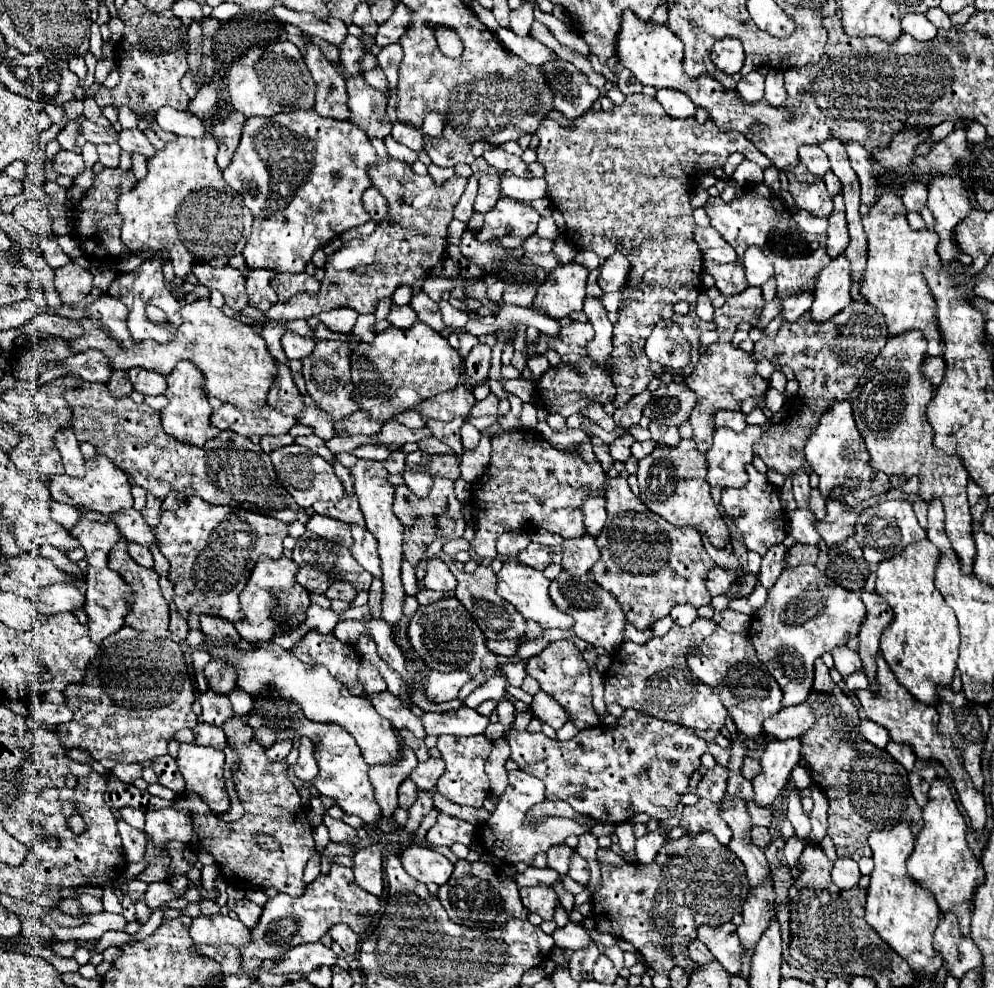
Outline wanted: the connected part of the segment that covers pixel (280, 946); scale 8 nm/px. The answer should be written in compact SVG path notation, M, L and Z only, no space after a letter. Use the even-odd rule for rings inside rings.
M332 864L330 872L326 876L320 874L306 888L302 896L294 898L288 894L278 894L266 902L260 922L252 928L252 942L240 948L242 952L240 970L260 970L260 964L266 958L282 958L294 946L306 942L318 942L330 930L330 926L338 922L348 924L358 936L362 936L372 924L378 906L380 900L368 894L366 890L362 890L354 882L354 874L350 868L342 864Z

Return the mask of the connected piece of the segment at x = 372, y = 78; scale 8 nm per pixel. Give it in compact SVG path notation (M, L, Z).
M374 68L374 70L364 72L364 80L366 80L372 88L380 90L382 94L386 94L386 90L388 90L388 82L386 82L386 76L384 76L382 68Z

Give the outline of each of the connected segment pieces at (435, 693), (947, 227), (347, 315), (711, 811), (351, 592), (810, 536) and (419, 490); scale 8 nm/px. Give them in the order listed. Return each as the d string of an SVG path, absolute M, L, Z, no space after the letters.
M432 670L428 674L428 682L426 682L426 698L430 702L454 700L458 696L460 688L468 680L470 680L470 674L466 674L464 670L454 670L454 672L446 672L446 674Z
M930 176L928 208L934 214L934 232L938 234L938 256L942 262L958 258L954 254L954 226L972 210L968 192L958 176Z
M346 308L328 310L328 312L322 312L318 316L318 320L324 326L328 326L332 332L342 332L342 334L352 332L352 328L356 324L356 318L358 318L358 314L354 314L354 310L346 310Z
M698 800L694 806L684 806L684 818L680 826L688 828L690 834L712 832L718 838L718 842L726 846L732 838L732 830L720 818L718 810L718 804L712 804L710 800Z
M338 580L330 586L330 590L326 590L326 598L330 598L330 600L338 598L344 602L352 602L356 598L356 590L354 590L354 586L350 586L350 582Z
M796 508L786 514L786 528L800 544L818 546L820 534L814 528L814 514L808 508Z
M404 470L404 480L406 480L406 486L416 496L428 496L430 486L432 486L432 476L430 474L410 474L408 470Z

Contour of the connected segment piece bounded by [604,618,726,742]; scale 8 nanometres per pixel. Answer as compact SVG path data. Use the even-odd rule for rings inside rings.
M698 618L688 628L674 624L666 636L652 638L646 644L634 644L630 640L624 642L612 654L612 664L605 674L606 702L618 702L622 708L642 710L644 714L650 714L654 718L692 728L700 738L712 742L724 726L726 708L720 702L718 694L710 692L710 688L702 686L702 682L694 680L694 676L690 678L686 666L686 650L692 650L692 646L696 646L698 650L702 640L710 636L714 628L714 620Z

